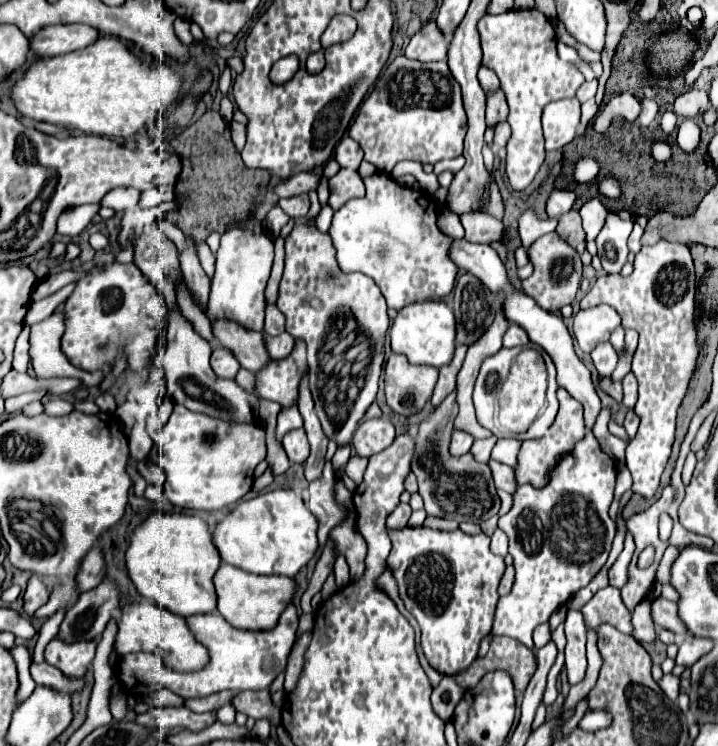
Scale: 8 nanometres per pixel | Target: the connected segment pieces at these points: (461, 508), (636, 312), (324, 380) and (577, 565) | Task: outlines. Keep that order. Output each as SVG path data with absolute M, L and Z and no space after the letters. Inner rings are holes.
M454 392L418 426L416 436L416 460L412 462L412 472L420 484L420 496L424 498L424 510L428 516L450 518L456 522L484 522L498 514L500 498L494 488L494 480L488 464L480 464L472 454L450 456L448 440L452 434L452 420L456 418L456 398Z
M658 242L654 246L642 246L634 260L634 272L628 278L600 276L580 302L580 308L598 304L614 306L622 318L622 326L634 328L640 334L640 344L632 360L632 372L638 380L638 402L634 410L640 416L640 428L626 448L626 466L634 480L632 492L646 499L652 498L658 490L674 442L676 410L696 366L694 294L696 278L690 248L684 244Z
M310 208L308 216L296 218L296 224L286 238L284 274L276 306L286 316L286 332L308 344L310 390L316 414L328 440L334 440L340 448L350 444L362 416L376 400L384 362L384 338L390 320L386 314L386 300L372 278L364 274L340 274L330 236L308 224L316 212L318 208ZM348 330L354 332L354 336L362 334L366 340L344 340ZM348 352L352 352L352 362L346 360ZM346 364L352 364L352 372L340 370L340 366Z
M586 434L576 448L560 458L556 470L552 470L552 480L548 488L536 490L532 486L518 488L512 494L512 508L498 518L498 528L506 532L510 540L510 554L514 558L514 586L508 596L502 596L496 604L494 614L494 634L496 636L510 636L522 642L528 648L532 644L532 630L548 622L550 614L564 606L580 588L588 586L588 582L600 572L604 566L608 552L612 548L612 540L616 534L616 524L608 516L608 508L614 500L614 482L616 482L616 464L614 460L600 448L594 434Z

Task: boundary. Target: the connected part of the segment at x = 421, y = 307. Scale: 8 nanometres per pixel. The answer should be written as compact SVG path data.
M438 300L414 302L398 310L398 316L390 326L390 348L392 352L406 354L406 358L412 364L426 364L440 368L448 364L454 356L456 348L454 336L456 336L456 320L452 308L448 308L444 302Z

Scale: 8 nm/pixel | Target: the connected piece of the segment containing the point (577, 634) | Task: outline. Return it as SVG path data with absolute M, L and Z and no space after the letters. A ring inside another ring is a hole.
M568 610L566 616L566 672L570 684L578 684L586 676L586 626L584 618L576 610Z

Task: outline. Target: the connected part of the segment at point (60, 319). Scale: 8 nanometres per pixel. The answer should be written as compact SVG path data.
M54 312L46 320L30 326L30 364L36 378L78 378L84 386L98 386L108 370L80 370L68 362L60 348L64 334L64 312Z

